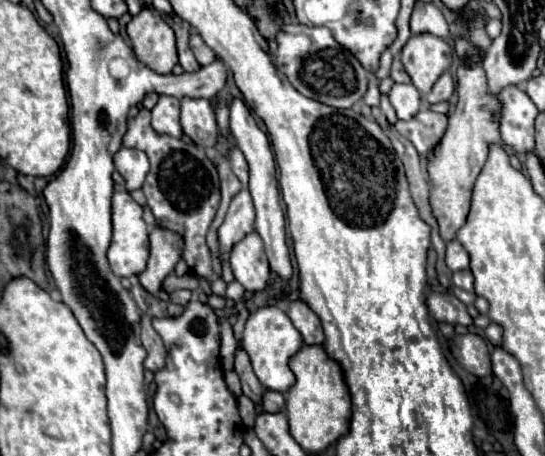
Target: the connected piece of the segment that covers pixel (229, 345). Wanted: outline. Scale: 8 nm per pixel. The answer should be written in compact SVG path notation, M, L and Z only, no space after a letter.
M223 317L221 319L221 363L223 363L225 371L233 371L235 349L237 349L237 341L233 337L231 323L227 321L227 317Z

